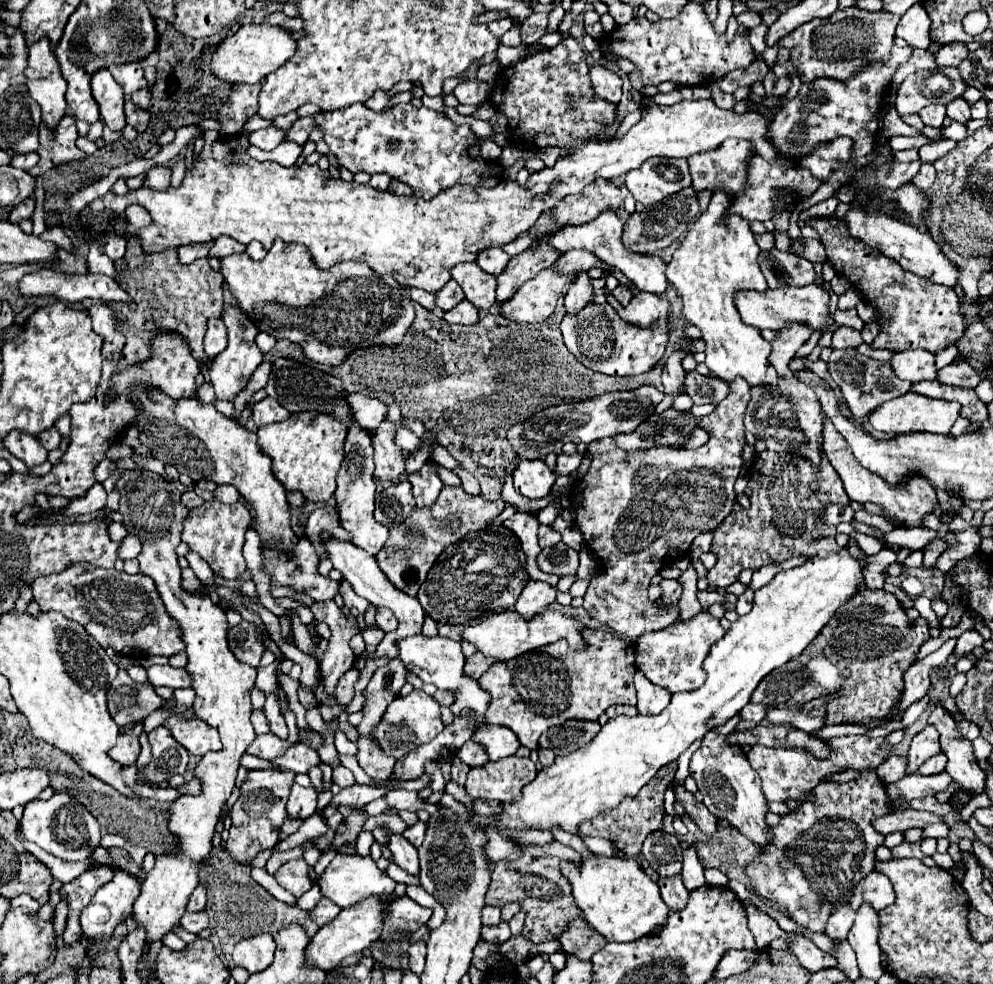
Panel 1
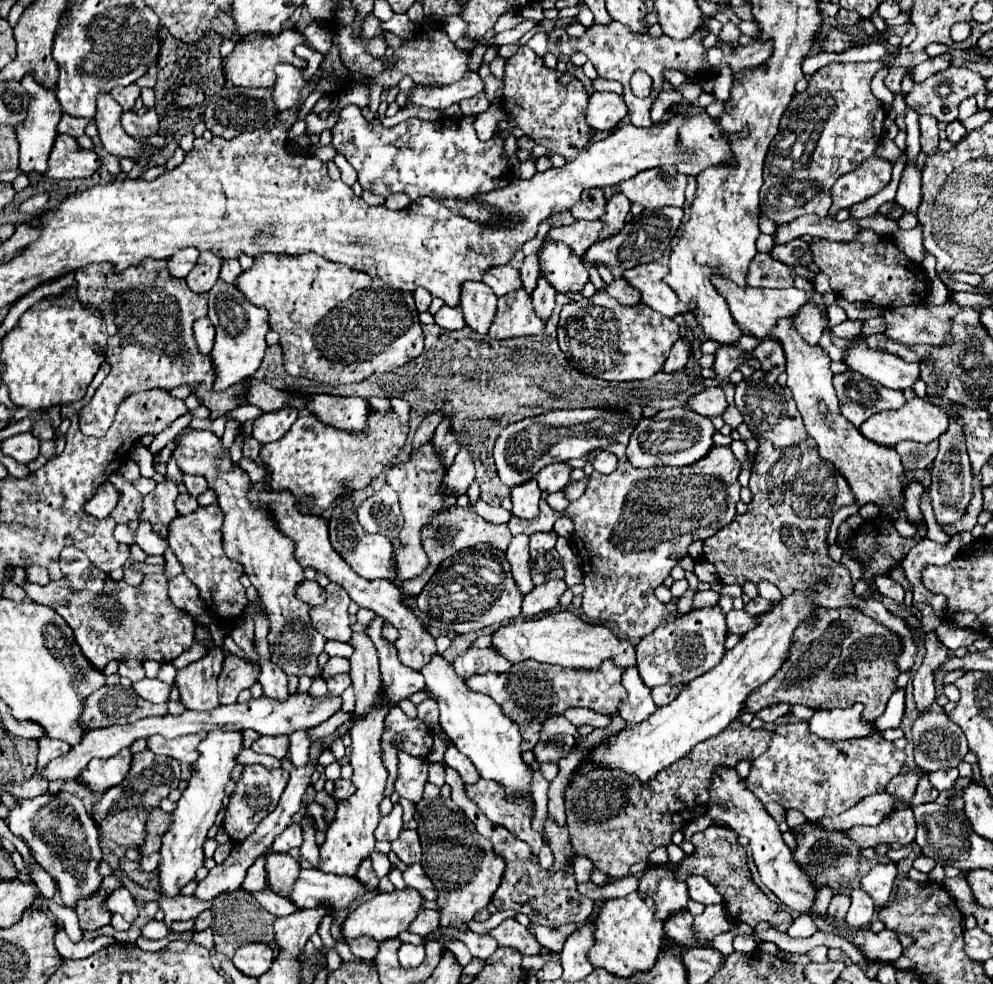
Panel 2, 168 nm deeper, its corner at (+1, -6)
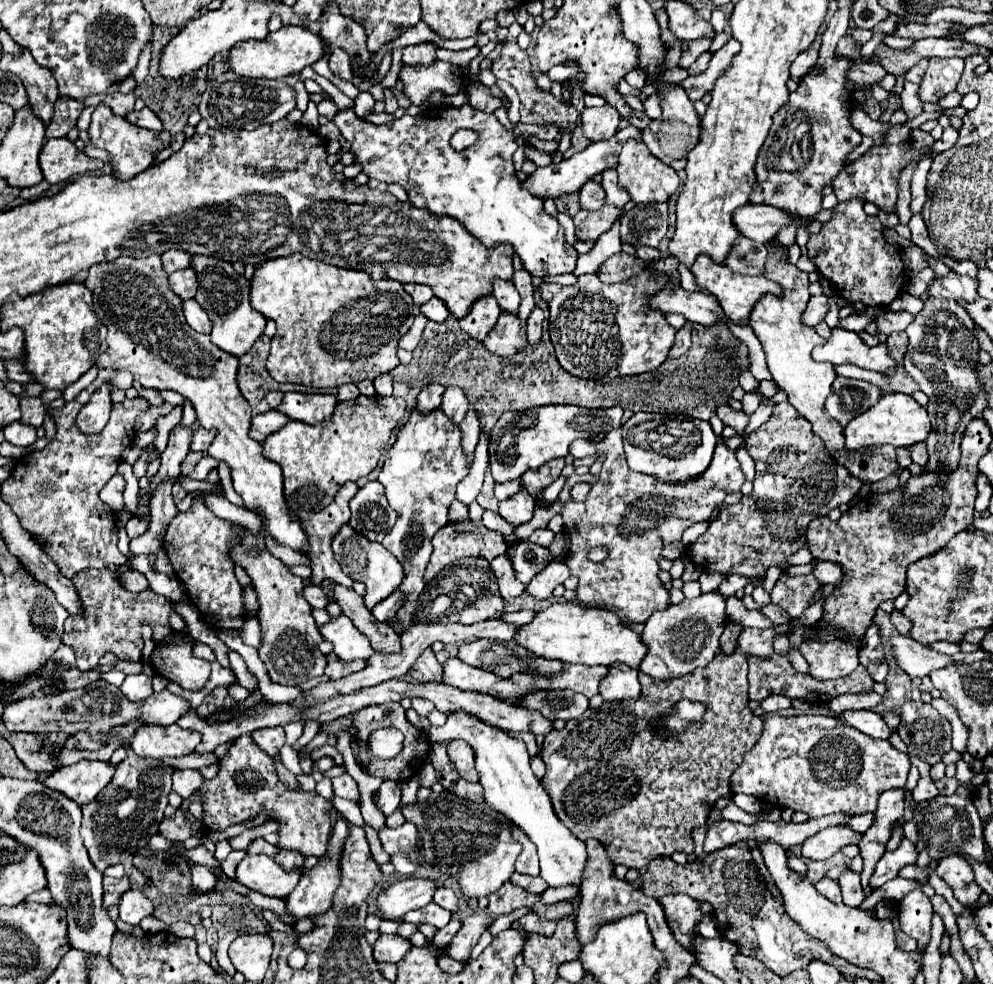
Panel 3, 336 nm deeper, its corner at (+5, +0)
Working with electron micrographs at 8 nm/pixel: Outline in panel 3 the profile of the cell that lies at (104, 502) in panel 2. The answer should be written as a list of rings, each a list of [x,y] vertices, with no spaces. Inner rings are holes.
[[[115,474],[101,490],[101,500],[109,504],[115,512],[121,512],[123,510],[123,490],[125,490],[125,478],[121,474]]]

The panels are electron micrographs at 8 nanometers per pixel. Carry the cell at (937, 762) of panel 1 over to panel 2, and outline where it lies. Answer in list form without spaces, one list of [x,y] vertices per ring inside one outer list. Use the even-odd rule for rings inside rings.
[[[949,768],[949,770],[937,770],[933,774],[929,774],[929,782],[933,784],[933,788],[941,790],[949,790],[953,786],[953,782],[957,780],[959,770],[957,768]]]

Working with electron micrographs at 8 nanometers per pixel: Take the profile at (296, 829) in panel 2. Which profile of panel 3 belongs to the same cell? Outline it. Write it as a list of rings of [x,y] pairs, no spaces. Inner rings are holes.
[[[281,850],[277,856],[277,864],[281,864],[287,872],[291,872],[293,868],[297,868],[299,872],[303,872],[303,856],[299,852],[289,852],[289,850]]]

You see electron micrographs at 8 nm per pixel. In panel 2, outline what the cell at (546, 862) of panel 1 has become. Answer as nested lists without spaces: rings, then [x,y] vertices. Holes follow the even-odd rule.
[[[445,768],[447,774],[447,784],[451,786],[451,800],[467,814],[467,818],[477,826],[477,832],[485,838],[491,840],[493,844],[493,852],[501,858],[505,858],[505,874],[501,878],[501,884],[497,888],[497,892],[493,894],[493,904],[499,910],[519,910],[519,906],[527,906],[527,916],[531,918],[533,924],[541,924],[541,926],[563,926],[569,922],[577,922],[583,924],[589,920],[589,916],[593,914],[595,902],[589,900],[587,896],[581,896],[577,892],[577,882],[573,878],[573,868],[567,866],[565,870],[557,870],[557,874],[549,874],[549,870],[543,870],[539,866],[537,856],[533,854],[531,846],[527,842],[521,842],[519,838],[513,838],[513,834],[509,834],[509,830],[505,830],[499,824],[489,822],[483,812],[465,796],[465,784],[461,782],[461,776],[453,770],[453,768]]]

